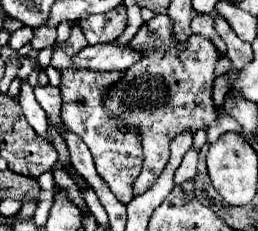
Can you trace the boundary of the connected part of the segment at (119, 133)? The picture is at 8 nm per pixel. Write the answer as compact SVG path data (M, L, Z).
M74 25L68 41L60 43L58 47L54 47L54 53L52 53L52 63L50 65L56 71L62 73L62 83L60 83L62 123L70 131L74 131L76 135L82 137L82 141L92 151L98 175L108 183L108 187L114 193L114 197L120 203L128 205L134 199L132 185L134 185L136 177L140 175L142 161L144 161L142 143L140 143L142 137L140 137L140 131L134 125L126 125L122 121L116 121L104 109L104 95L108 93L108 89L112 85L116 85L124 77L124 71L98 73L98 71L90 71L90 69L76 69L76 65L72 63L72 57L78 51L82 51L86 45L88 45L88 41L86 41L82 29L78 25Z

